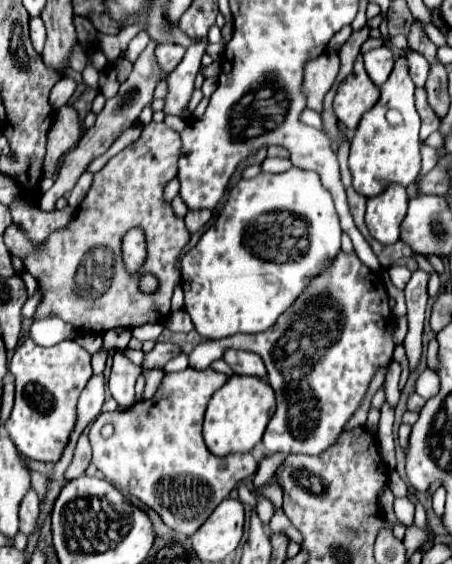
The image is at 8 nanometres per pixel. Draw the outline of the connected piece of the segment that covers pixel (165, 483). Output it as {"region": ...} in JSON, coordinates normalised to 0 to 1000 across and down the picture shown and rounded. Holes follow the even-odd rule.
{"region":[[[414,652],[400,660],[365,660],[334,713],[303,713],[272,730],[254,727],[254,730],[219,734],[197,762],[197,780],[206,791],[206,823],[228,840],[228,848],[241,851],[250,862],[290,872],[321,897],[338,901],[378,940],[400,943],[409,950],[431,947],[431,940],[467,915],[467,908],[485,897],[485,890],[498,879],[507,879],[507,872],[533,851],[569,837],[569,816],[560,812],[560,805],[546,801],[546,805],[515,805],[485,812],[449,784],[445,755],[449,755],[449,734],[458,713],[498,681],[498,674],[502,674],[498,663],[476,660],[467,652],[454,656]],[[232,752],[250,755],[250,770],[228,780],[223,759]]]}

